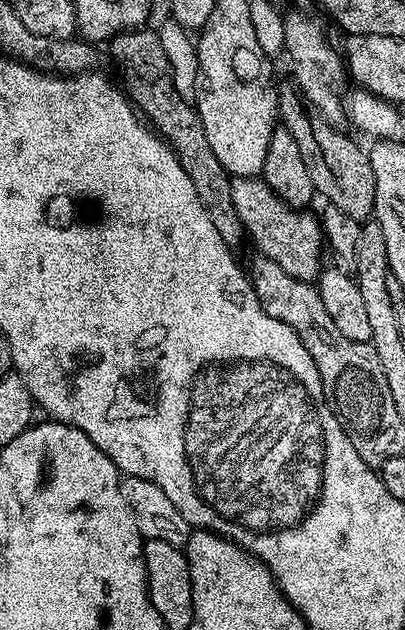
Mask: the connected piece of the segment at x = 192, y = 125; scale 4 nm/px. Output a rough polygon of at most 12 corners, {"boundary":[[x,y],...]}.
{"boundary":[[159,30],[112,36],[123,90],[172,148],[229,248],[232,179],[174,85]]}

